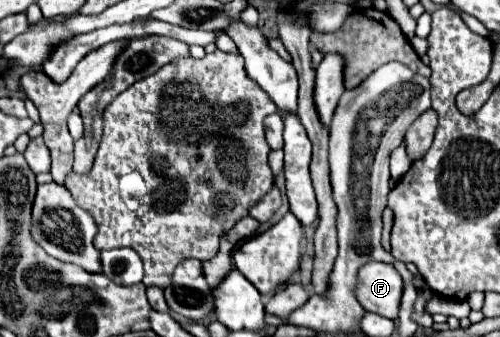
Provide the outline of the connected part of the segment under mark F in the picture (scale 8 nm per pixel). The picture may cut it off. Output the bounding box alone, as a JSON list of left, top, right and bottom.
[355,261,403,319]

